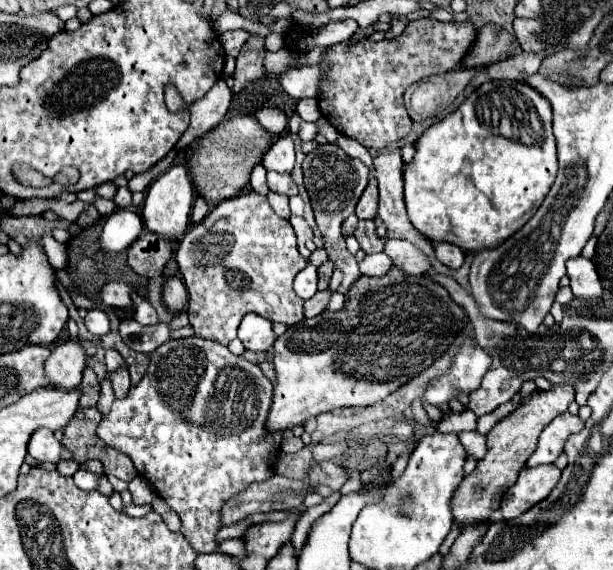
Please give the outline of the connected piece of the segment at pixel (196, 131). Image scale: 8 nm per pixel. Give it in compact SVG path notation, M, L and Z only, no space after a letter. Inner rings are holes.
M218 79L218 83L190 107L192 123L176 143L176 149L186 149L194 139L202 137L206 131L216 127L224 119L230 99L232 99L232 91L228 89L224 79Z

